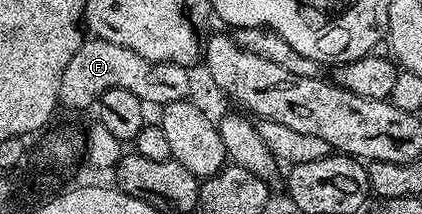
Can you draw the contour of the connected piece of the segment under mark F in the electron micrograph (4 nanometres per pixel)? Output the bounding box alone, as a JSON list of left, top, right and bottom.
[59,37,191,109]

